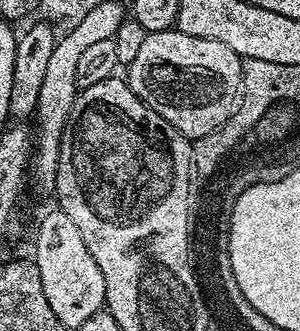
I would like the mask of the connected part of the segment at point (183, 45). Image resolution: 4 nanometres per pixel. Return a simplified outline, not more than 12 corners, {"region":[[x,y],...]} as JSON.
{"region":[[147,34],[132,91],[193,142],[231,114],[241,56]]}

